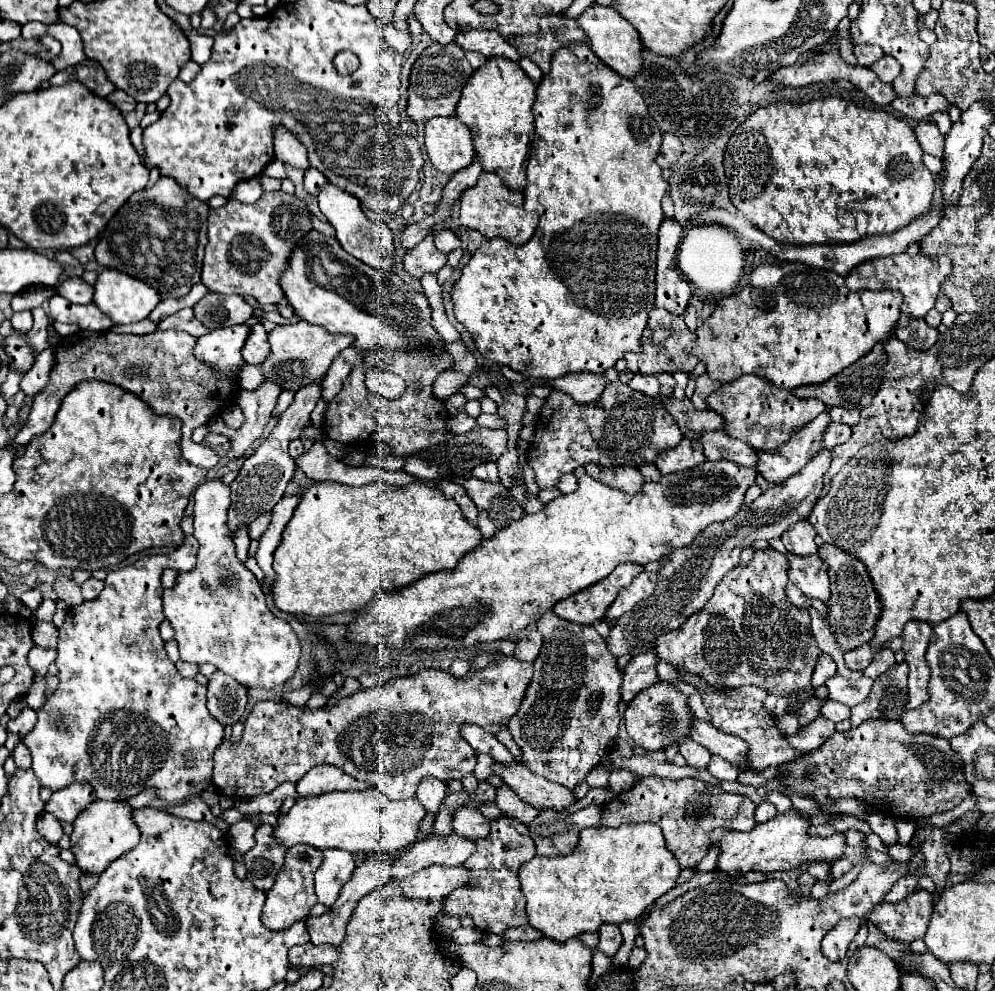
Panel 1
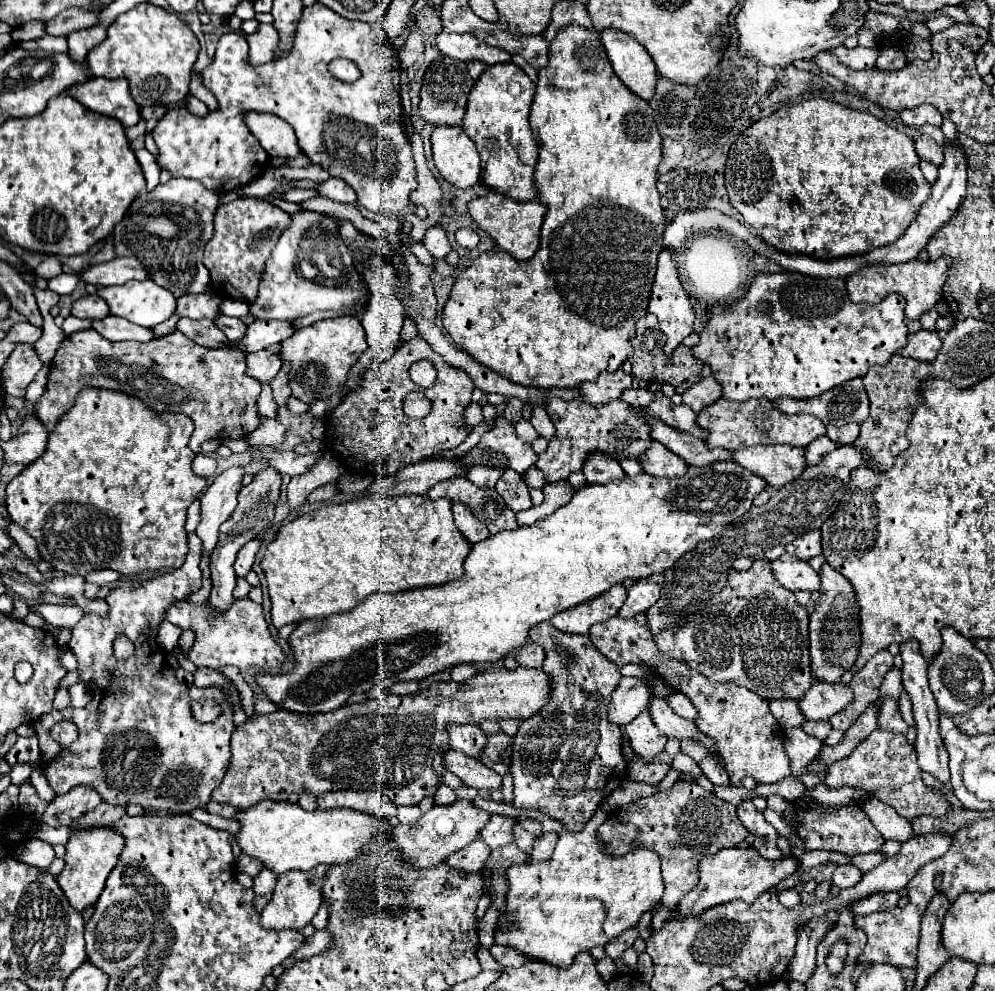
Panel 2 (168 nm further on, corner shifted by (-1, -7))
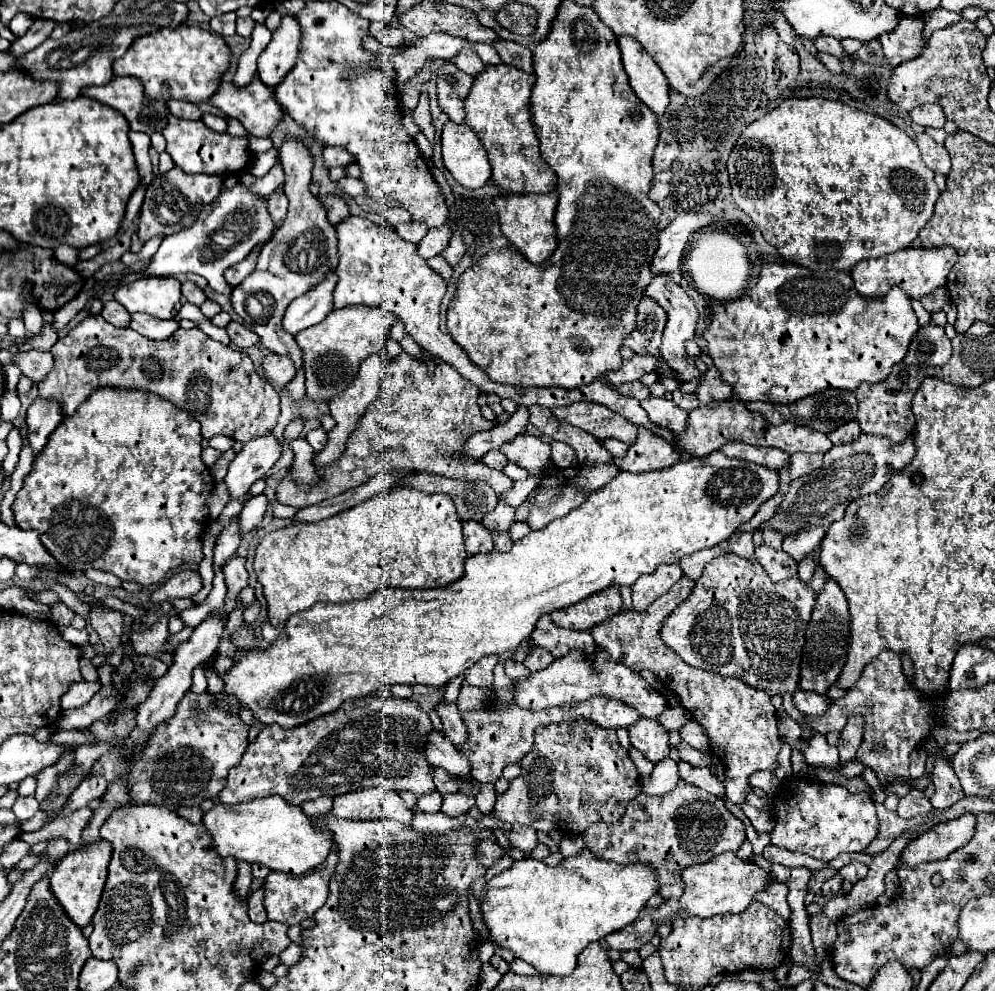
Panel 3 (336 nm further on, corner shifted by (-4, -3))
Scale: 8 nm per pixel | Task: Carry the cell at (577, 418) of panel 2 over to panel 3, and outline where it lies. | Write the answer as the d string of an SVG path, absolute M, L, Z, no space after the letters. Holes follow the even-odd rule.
M581 401L565 407L553 407L553 415L569 425L575 425L599 441L603 439L617 439L627 445L633 445L637 439L637 425L629 423L625 417L617 415L615 411L607 409L605 405L591 403L591 401Z

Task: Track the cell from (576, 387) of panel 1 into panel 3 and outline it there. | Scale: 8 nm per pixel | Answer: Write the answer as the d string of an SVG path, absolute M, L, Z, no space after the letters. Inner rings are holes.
M635 355L633 359L629 361L623 361L621 369L617 371L609 371L605 373L603 381L609 385L609 387L619 387L627 381L639 381L645 373L651 373L657 369L657 359L655 357L641 357L641 355Z

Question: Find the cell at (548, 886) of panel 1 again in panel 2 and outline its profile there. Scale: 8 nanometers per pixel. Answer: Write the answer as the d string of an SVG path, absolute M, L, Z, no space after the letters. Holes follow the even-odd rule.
M606 805L586 823L578 833L560 833L552 859L540 863L512 865L506 869L508 893L502 919L496 923L494 937L498 945L508 945L522 953L526 961L542 961L554 967L566 969L572 965L576 953L590 951L592 947L606 945L612 937L618 937L622 931L636 927L640 915L650 911L660 903L664 893L664 883L660 875L660 859L652 849L634 849L624 857L606 855L606 843L596 839L596 827L606 819Z

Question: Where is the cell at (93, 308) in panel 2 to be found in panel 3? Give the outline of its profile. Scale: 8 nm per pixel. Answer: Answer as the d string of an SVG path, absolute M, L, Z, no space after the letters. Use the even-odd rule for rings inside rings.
M105 301L101 317L115 327L127 327L129 325L129 313L117 301Z

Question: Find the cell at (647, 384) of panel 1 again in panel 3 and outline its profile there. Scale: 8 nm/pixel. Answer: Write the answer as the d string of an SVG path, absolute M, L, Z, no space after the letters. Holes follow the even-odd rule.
M635 381L635 383L625 383L625 385L621 385L621 387L619 387L619 391L621 391L623 395L635 397L635 399L639 399L639 401L643 401L643 399L649 399L649 397L651 397L649 389L647 389L641 381Z

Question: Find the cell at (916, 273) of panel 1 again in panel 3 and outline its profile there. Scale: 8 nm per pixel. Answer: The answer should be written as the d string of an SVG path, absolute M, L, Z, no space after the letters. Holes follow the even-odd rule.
M907 247L879 259L863 259L851 269L851 279L857 293L867 299L883 297L893 285L901 287L911 299L921 299L945 285L947 273L955 265L955 261L957 261L957 251L953 251L953 247L931 247L931 249Z

